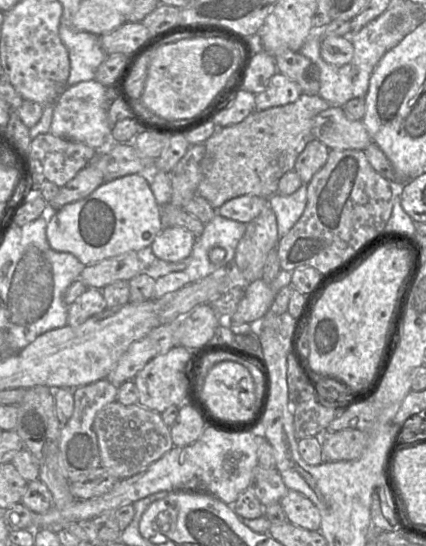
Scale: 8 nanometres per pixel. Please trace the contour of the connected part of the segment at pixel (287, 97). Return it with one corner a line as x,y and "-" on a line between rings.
276,72
269,80
266,89
255,96
255,110
283,106
295,102
302,91
299,85
280,72

